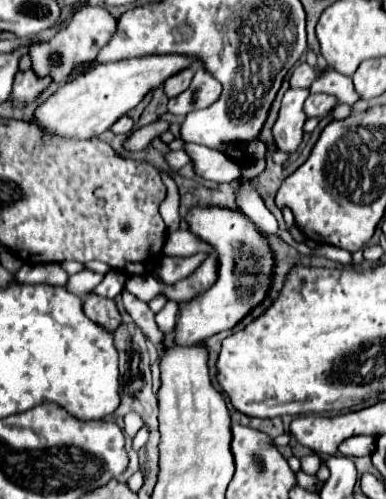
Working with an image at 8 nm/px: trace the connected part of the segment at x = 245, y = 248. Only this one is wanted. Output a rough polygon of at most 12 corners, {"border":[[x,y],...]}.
{"border":[[252,226],[206,232],[218,278],[182,302],[174,344],[196,346],[234,328],[268,296],[274,252]]}

